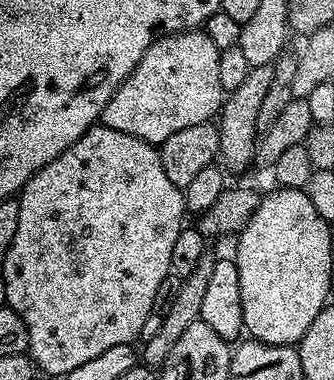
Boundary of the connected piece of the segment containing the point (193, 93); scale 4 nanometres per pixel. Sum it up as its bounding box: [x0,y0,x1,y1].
[100,31,224,147]

